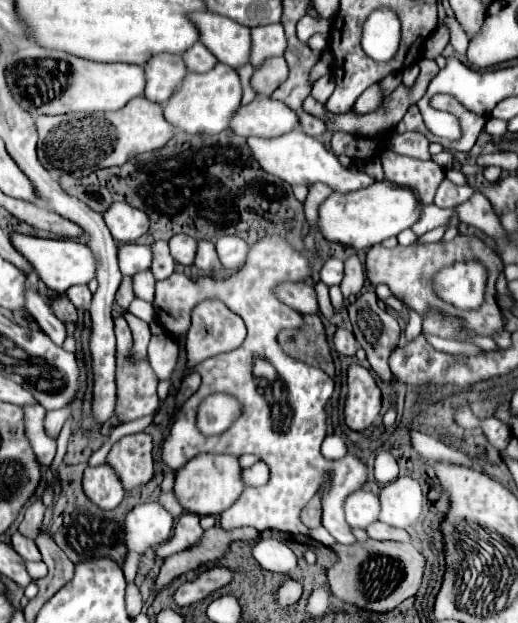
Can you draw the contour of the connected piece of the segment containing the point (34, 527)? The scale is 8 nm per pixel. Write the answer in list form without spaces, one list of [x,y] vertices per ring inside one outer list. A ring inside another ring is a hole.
[[[37,500],[37,502],[31,502],[25,510],[25,518],[23,522],[19,524],[19,532],[31,540],[35,540],[41,532],[43,532],[43,504]]]

